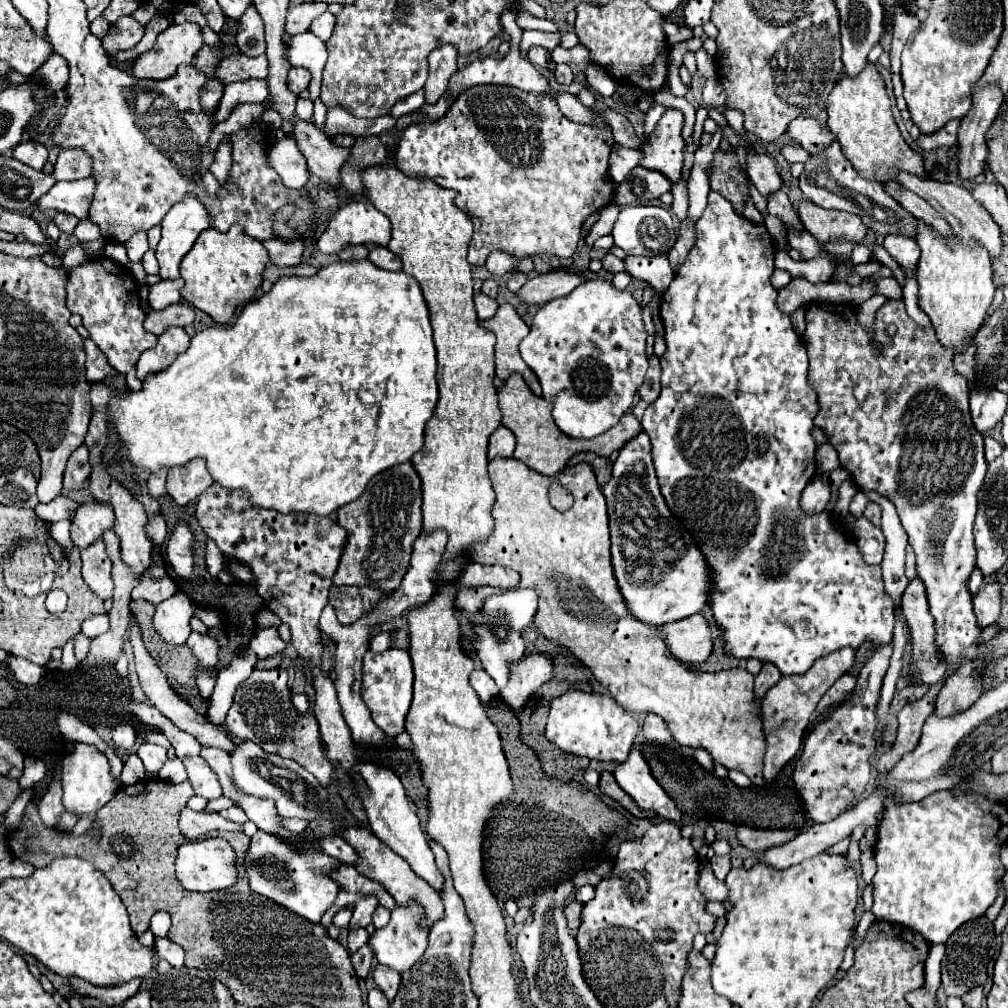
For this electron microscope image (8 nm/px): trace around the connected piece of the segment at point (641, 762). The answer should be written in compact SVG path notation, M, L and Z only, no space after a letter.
M632 749L626 763L618 763L612 775L640 809L650 809L662 819L680 823L680 809L656 783L646 759L642 759L642 753L638 749Z

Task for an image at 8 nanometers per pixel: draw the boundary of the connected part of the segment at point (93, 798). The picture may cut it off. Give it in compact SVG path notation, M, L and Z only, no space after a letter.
M76 743L71 753L64 756L61 768L62 801L66 811L74 813L76 817L82 817L88 813L96 815L98 809L104 807L116 795L116 789L120 789L120 783L116 783L116 779L112 777L108 757L94 745Z

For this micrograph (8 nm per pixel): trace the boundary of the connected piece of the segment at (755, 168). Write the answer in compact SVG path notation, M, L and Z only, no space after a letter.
M748 151L748 163L746 163L748 179L752 185L766 197L772 191L780 189L780 175L776 171L776 163L768 155L758 155L754 151Z

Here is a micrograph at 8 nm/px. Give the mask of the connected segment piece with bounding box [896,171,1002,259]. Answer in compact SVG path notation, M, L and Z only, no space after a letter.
M900 171L896 173L896 181L900 181L906 189L910 189L912 193L920 195L924 201L928 201L936 211L940 211L940 215L952 225L954 233L958 233L966 243L968 239L978 239L990 253L990 257L994 259L996 255L1000 255L1000 247L1002 247L1002 241L1000 241L1000 225L988 215L988 211L984 211L984 207L980 207L980 203L976 203L976 199L972 199L970 191L966 191L964 187L960 185L954 185L954 183L938 183L934 179L920 179L916 175L910 175L906 171Z

